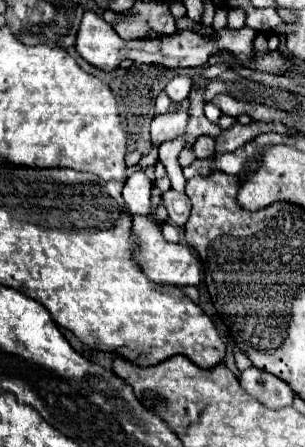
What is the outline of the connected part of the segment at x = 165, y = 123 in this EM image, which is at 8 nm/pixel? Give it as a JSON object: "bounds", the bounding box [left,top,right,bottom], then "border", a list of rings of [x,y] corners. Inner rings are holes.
{"bounds":[150,110,188,142],"border":[[[176,110],[176,112],[166,112],[166,114],[156,114],[150,126],[150,134],[152,134],[152,142],[164,142],[170,138],[176,138],[178,134],[182,134],[186,130],[188,124],[188,112]]]}

